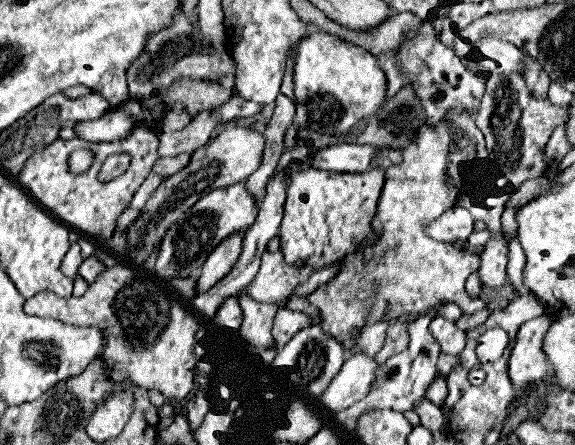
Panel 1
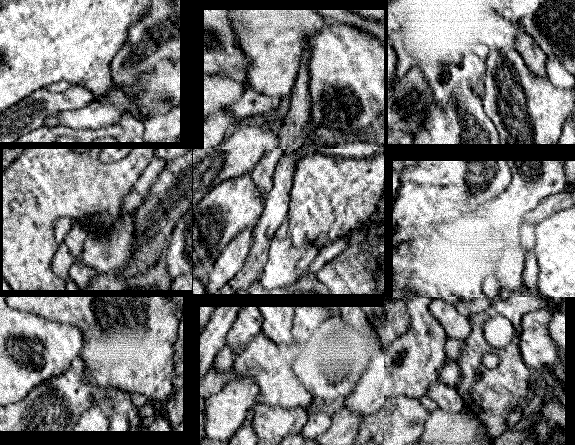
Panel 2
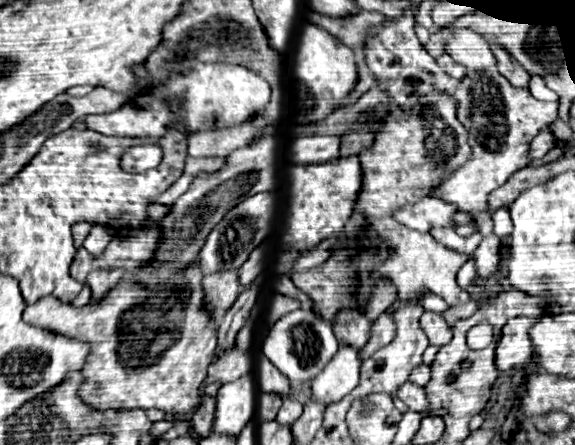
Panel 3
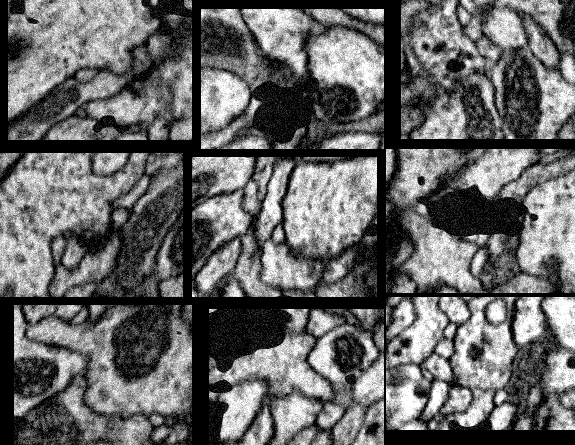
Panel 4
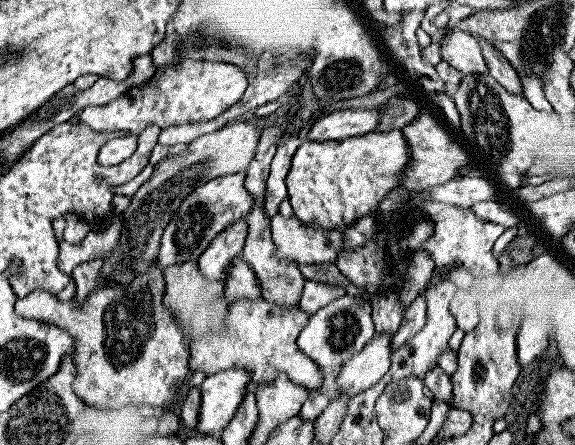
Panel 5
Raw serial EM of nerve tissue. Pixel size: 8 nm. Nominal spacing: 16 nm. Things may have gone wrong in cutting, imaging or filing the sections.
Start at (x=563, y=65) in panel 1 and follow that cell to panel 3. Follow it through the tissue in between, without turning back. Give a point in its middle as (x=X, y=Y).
(x=544, y=40)

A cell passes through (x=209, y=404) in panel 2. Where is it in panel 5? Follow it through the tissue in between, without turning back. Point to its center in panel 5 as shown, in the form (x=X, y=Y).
(x=222, y=393)

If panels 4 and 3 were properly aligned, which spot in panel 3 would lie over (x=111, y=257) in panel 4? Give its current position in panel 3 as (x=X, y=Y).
(x=145, y=247)

